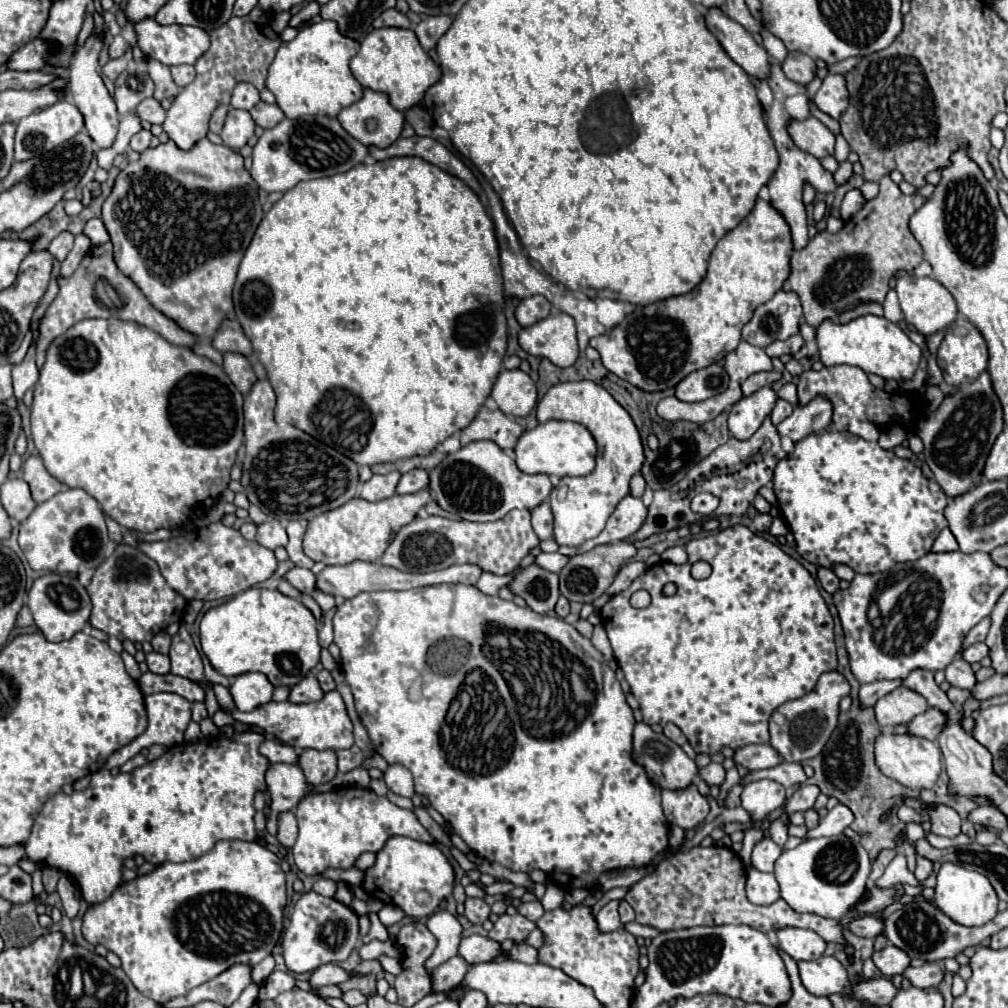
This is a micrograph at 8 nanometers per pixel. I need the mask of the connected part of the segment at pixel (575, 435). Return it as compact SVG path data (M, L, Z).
M546 421L540 423L538 427L524 431L514 447L514 459L516 465L522 473L536 475L536 473L546 473L546 475L588 475L594 469L596 461L596 443L590 431L572 421Z

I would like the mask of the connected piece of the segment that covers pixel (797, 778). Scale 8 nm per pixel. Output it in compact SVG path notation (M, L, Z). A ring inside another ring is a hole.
M780 763L778 767L772 767L772 769L752 771L742 783L750 783L750 781L756 781L756 779L770 779L770 781L776 781L784 787L792 787L792 785L806 783L808 777L806 777L800 763Z

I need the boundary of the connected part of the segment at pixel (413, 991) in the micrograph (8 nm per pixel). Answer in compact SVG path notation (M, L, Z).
M412 921L400 927L396 943L404 947L404 955L400 961L402 971L400 975L396 975L394 989L398 993L398 1003L402 1007L414 1007L420 999L434 993L432 975L424 967L424 963L436 949L436 939L424 923Z

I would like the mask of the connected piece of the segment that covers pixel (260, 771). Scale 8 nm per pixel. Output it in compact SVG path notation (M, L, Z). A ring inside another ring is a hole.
M234 733L232 739L216 737L202 743L184 743L170 747L160 759L138 767L132 773L112 775L108 769L100 769L92 775L90 785L84 791L72 795L56 793L46 801L40 815L34 821L32 835L24 843L26 857L34 863L56 867L70 875L88 905L106 901L110 893L122 883L122 863L126 857L142 855L152 865L166 861L182 863L208 853L220 839L254 841L254 793L266 791L264 771L268 759L258 753L258 745L264 741L258 733Z

